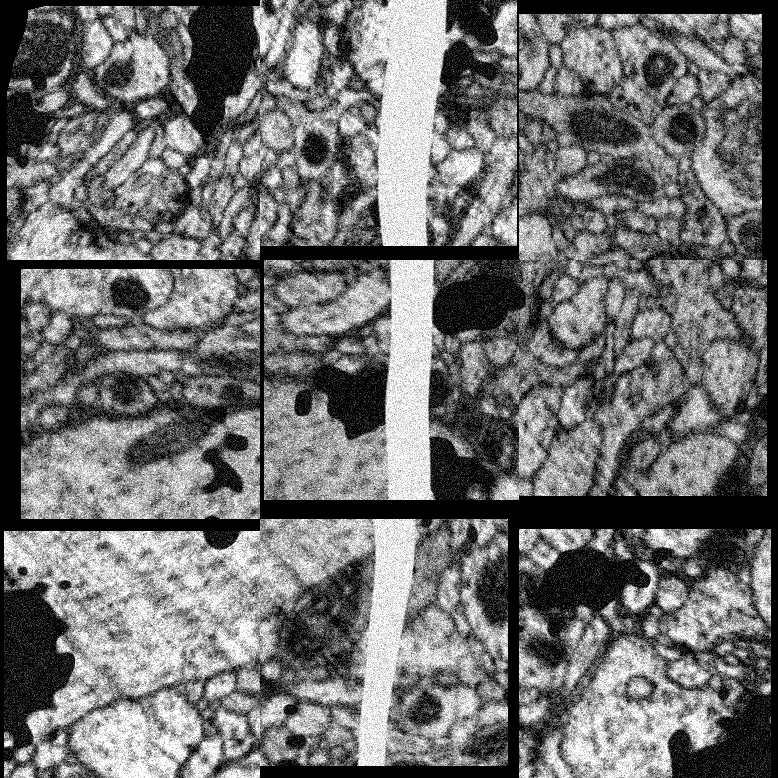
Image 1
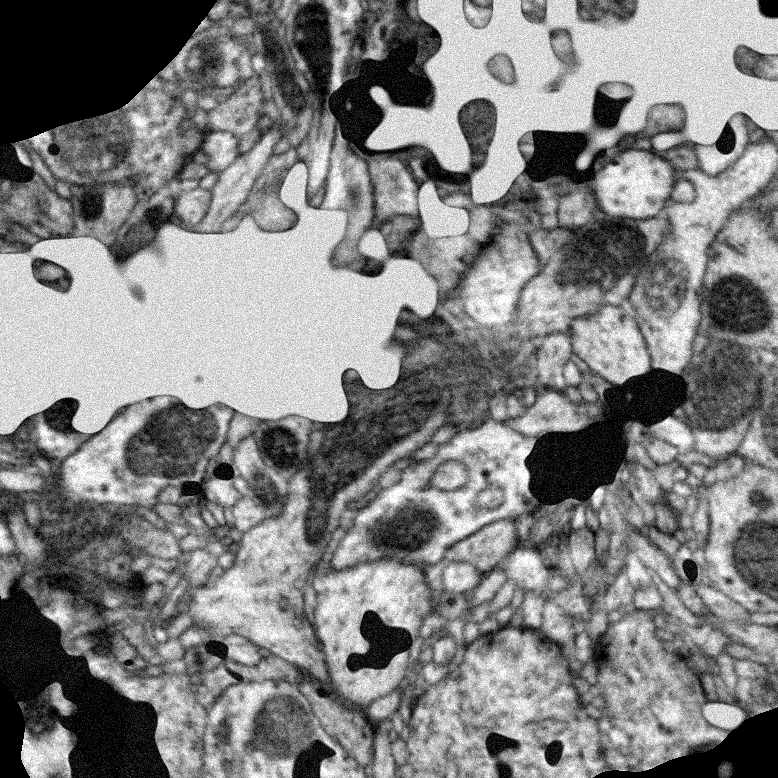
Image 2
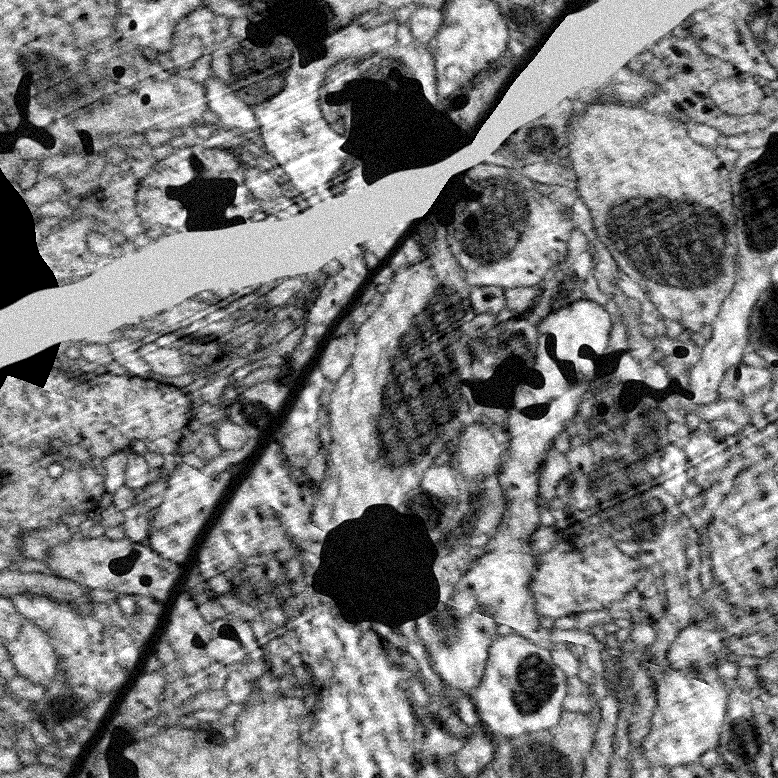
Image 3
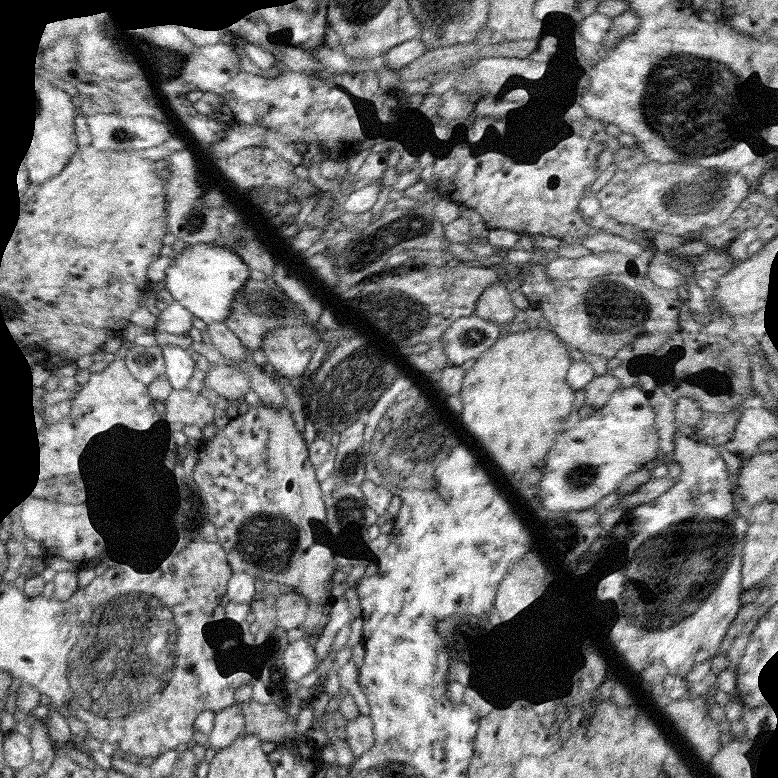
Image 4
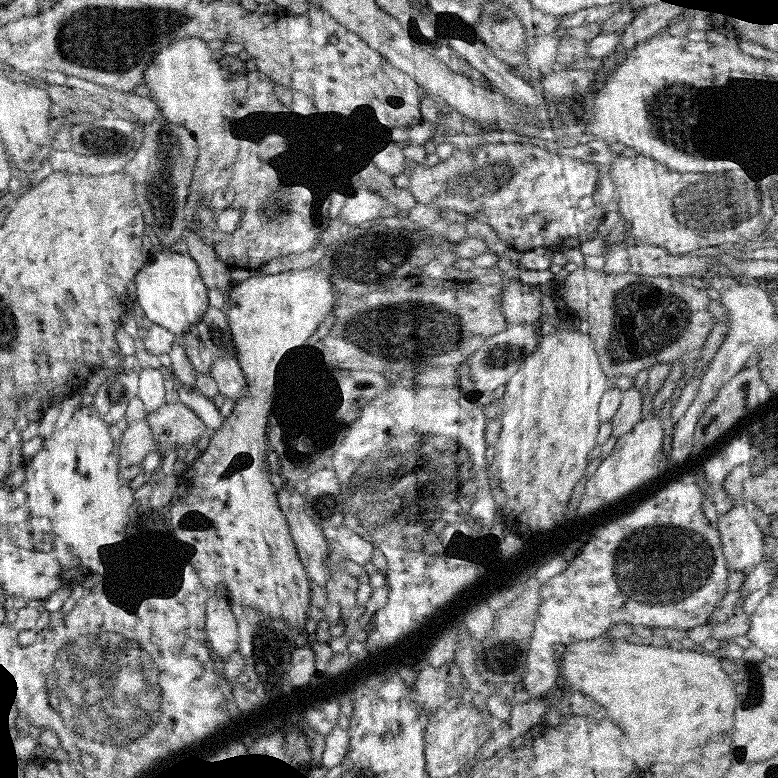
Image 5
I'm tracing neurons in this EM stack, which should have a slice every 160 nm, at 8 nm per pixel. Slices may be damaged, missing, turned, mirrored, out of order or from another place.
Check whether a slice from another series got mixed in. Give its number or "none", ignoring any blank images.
1

